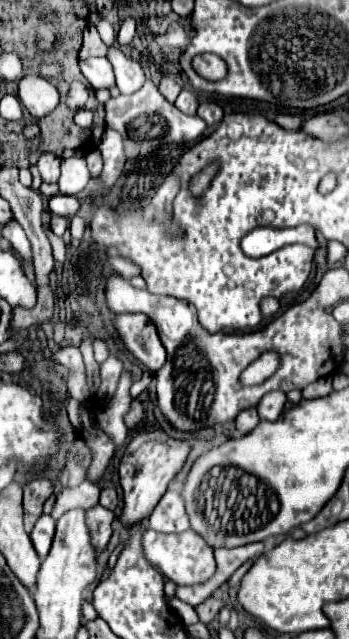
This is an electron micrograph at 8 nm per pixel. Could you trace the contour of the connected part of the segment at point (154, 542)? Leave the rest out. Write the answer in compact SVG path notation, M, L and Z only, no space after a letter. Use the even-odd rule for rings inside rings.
M146 528L144 534L142 534L142 546L144 546L146 560L162 576L166 576L168 580L172 580L178 586L204 584L216 572L216 562L214 562L212 548L202 540L200 534L192 532L192 528L188 528L186 532L180 532L180 534L162 534L162 532Z

